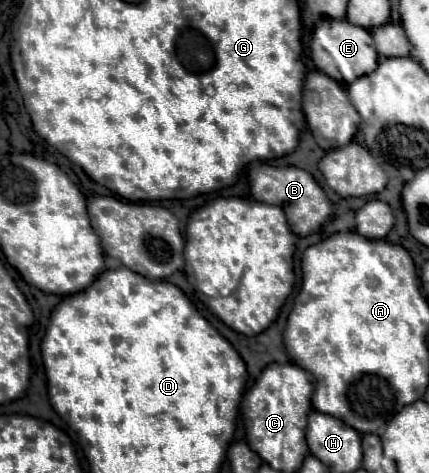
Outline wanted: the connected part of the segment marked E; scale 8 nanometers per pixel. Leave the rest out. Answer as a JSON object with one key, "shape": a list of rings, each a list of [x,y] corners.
{"shape":[[[324,18],[320,26],[314,30],[310,50],[312,50],[312,60],[318,66],[318,70],[328,74],[334,80],[342,78],[340,74],[362,74],[364,76],[364,74],[374,72],[378,66],[378,52],[374,48],[372,34],[368,30],[362,30],[360,26],[350,26],[350,22],[346,20]]]}

